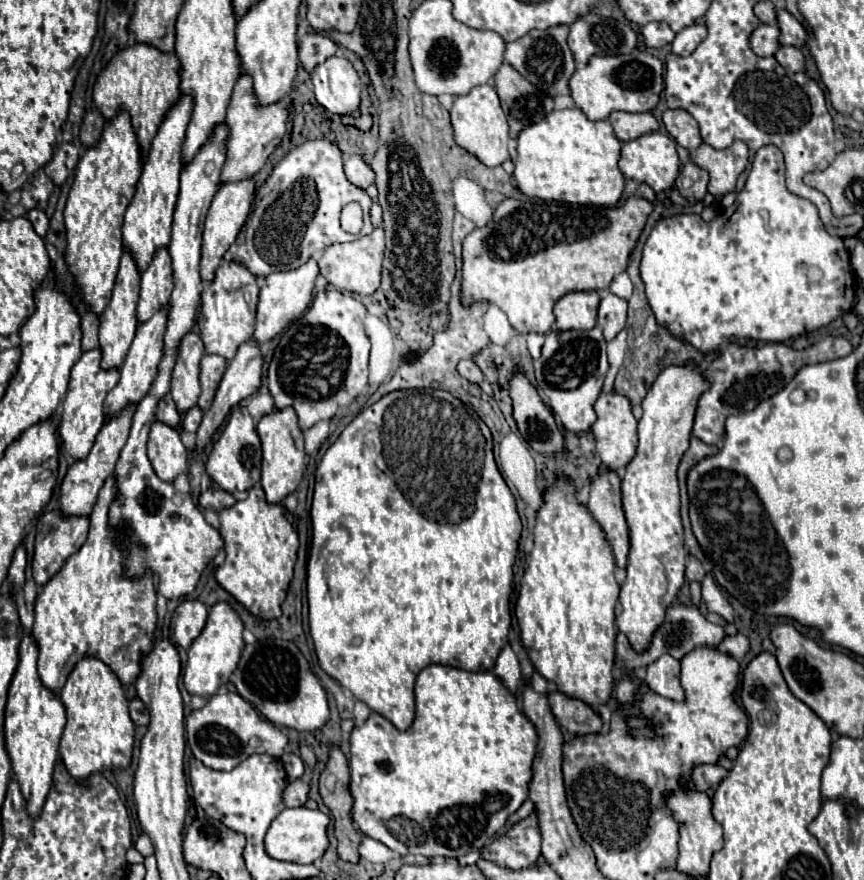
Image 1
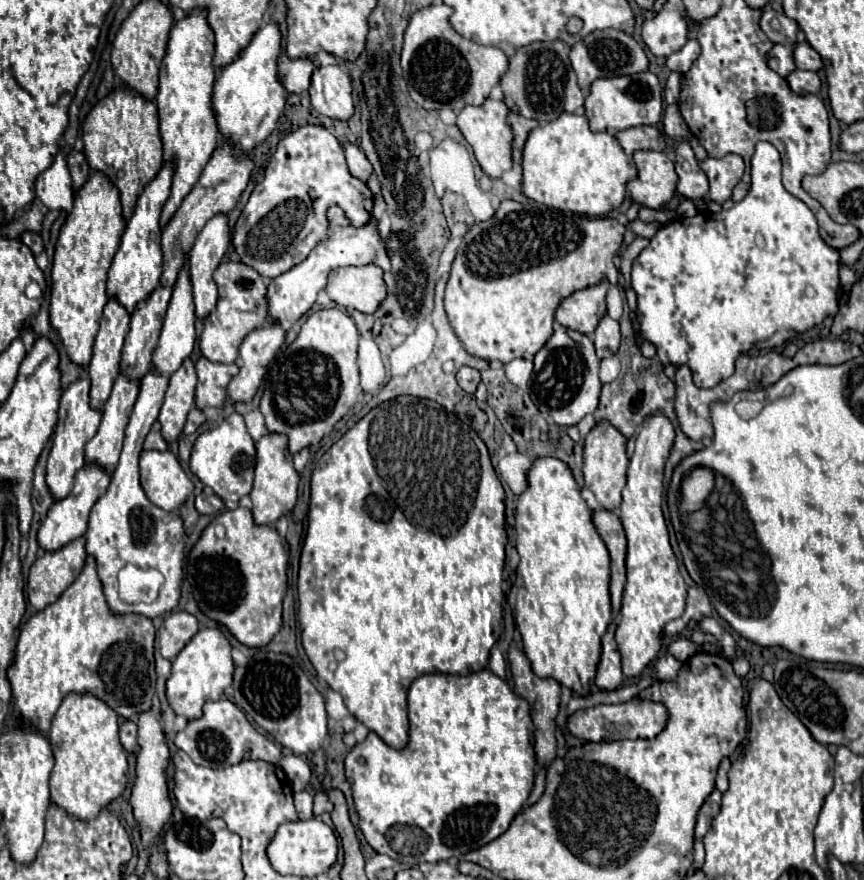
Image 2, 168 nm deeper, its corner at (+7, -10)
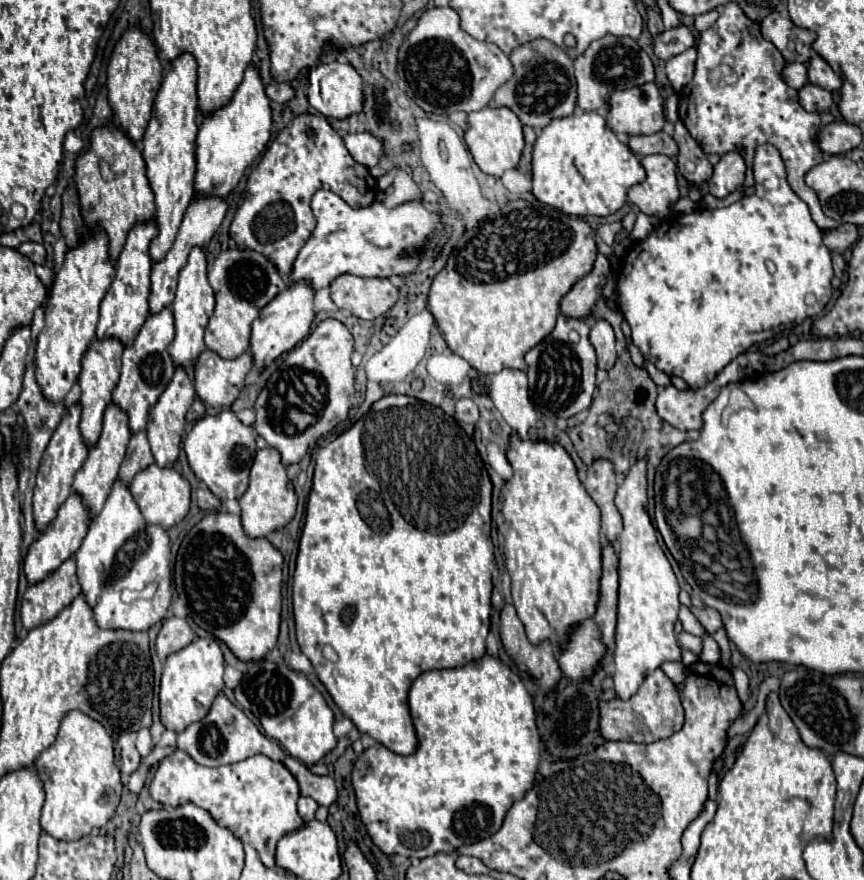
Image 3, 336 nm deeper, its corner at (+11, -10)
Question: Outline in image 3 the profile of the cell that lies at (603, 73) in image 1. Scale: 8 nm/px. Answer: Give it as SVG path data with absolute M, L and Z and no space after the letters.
M654 83L612 91L606 127L618 135L652 135L664 125L662 97Z

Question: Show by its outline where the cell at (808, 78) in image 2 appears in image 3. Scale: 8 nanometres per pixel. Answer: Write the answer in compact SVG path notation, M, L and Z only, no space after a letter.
M812 83L798 89L798 97L800 97L800 105L806 111L826 111L832 105L832 93Z

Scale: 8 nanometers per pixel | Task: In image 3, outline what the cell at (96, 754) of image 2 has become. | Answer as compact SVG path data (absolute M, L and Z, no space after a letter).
M68 711L64 715L56 741L40 753L40 759L34 763L34 769L40 773L46 791L46 803L42 807L42 829L56 839L72 841L88 835L96 827L104 827L120 803L122 779L118 767L114 765L114 741L100 721L90 719L82 711Z

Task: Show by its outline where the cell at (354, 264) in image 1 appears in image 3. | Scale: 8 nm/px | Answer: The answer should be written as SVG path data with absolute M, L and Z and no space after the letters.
M340 275L330 283L330 297L336 303L338 309L346 309L352 315L360 317L360 319L376 319L382 313L386 313L398 299L398 289L388 281L388 279L380 279L380 277L358 277L358 275Z

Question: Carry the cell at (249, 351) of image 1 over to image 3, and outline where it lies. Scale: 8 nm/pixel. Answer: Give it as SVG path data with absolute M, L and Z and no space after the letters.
M294 283L292 287L276 295L276 299L272 299L272 303L264 307L264 311L260 311L258 319L252 323L252 335L250 335L250 355L258 371L268 367L282 353L294 349L296 343L300 343L308 335L310 323L314 319L312 299L314 291L306 283Z

